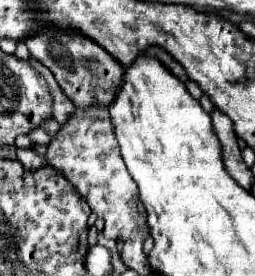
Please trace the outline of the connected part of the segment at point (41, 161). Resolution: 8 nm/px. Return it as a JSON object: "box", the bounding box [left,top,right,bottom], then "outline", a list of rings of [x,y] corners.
{"box":[16,148,46,172],"outline":[[[18,148],[16,154],[18,154],[18,160],[22,162],[22,166],[24,166],[26,170],[30,170],[30,172],[46,166],[46,158],[44,158],[44,156],[38,156],[38,154],[32,152],[32,150],[22,150],[22,148]]]}

